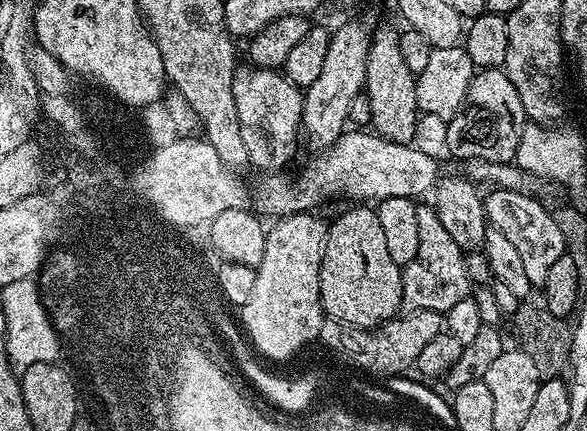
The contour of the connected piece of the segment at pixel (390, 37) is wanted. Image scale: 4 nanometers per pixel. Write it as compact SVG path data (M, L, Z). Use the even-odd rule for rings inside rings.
M374 30L367 53L367 73L365 74L364 98L369 100L371 127L387 141L412 144L417 135L417 98L415 97L416 78L407 69L403 53L399 53L399 35L395 30Z

